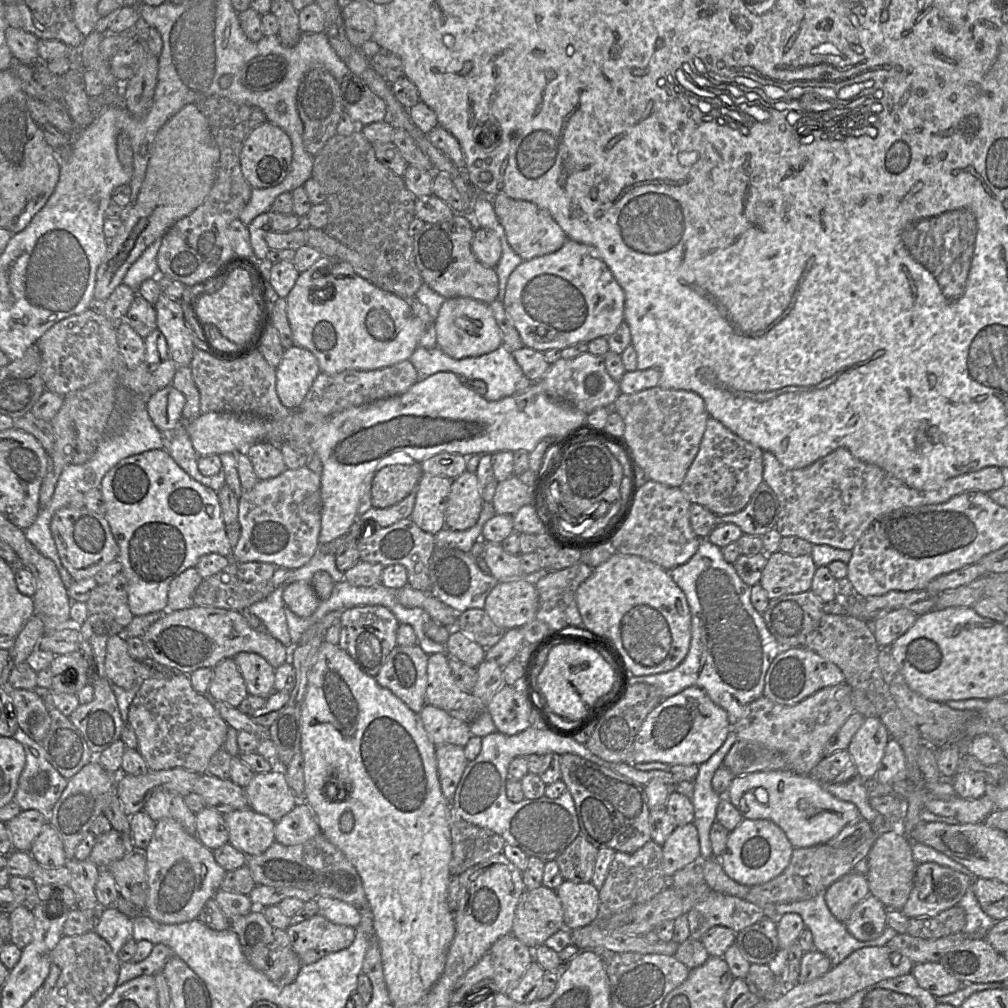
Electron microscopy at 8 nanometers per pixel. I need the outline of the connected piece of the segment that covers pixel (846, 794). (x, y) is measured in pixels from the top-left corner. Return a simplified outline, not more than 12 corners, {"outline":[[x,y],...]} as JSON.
{"outline":[[858,777],[845,783],[824,785],[836,798],[853,803],[862,819],[872,824],[879,813]]}

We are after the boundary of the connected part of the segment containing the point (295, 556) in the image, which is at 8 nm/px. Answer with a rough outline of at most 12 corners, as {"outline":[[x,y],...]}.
{"outline":[[321,477],[243,491],[232,561],[296,570],[319,548]]}

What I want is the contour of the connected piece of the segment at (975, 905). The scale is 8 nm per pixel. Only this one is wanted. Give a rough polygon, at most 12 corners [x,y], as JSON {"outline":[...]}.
{"outline":[[972,879],[957,905],[965,912],[962,931],[985,938],[996,920],[981,909]]}

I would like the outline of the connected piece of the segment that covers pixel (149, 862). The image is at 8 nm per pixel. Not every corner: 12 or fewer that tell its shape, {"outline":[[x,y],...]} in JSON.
{"outline":[[173,818],[144,855],[144,913],[197,919],[226,871]]}

